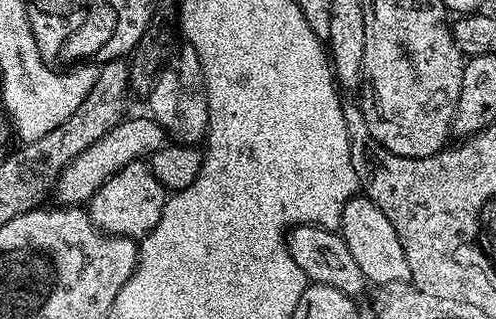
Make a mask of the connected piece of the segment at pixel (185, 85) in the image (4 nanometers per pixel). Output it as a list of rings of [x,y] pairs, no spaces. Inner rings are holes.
[[[188,43],[182,46],[174,57],[172,54],[162,64],[147,98],[148,112],[162,125],[174,142],[200,146],[206,140],[209,131],[209,104],[205,90],[205,76],[195,47]]]

